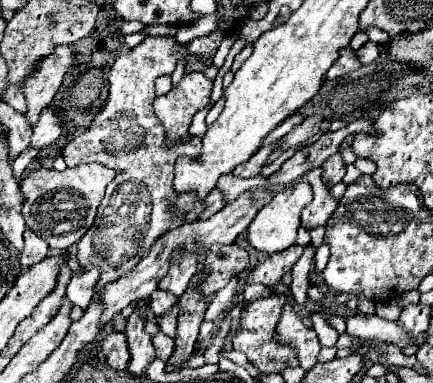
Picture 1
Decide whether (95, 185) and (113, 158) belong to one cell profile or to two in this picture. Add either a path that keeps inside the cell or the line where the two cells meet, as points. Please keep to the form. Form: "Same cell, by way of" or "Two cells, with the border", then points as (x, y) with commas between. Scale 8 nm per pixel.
Two cells, with the border (68, 167), (76, 167), (83, 163), (98, 163), (111, 168), (115, 172), (114, 181), (107, 187), (104, 199), (98, 208), (94, 225), (82, 238)

